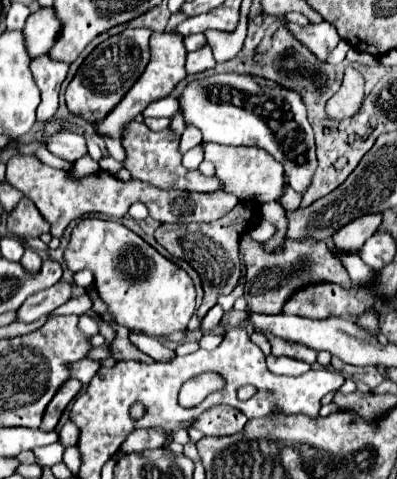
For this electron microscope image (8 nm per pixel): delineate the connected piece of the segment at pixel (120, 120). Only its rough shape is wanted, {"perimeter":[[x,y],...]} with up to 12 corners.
{"perimeter":[[151,34],[151,58],[129,94],[95,126],[123,142],[125,126],[187,76],[181,34]]}

